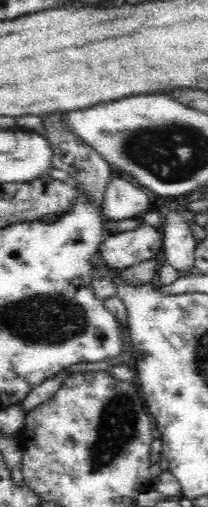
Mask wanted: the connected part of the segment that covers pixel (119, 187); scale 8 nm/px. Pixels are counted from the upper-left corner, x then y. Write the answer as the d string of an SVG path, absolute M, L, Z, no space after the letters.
M116 177L106 186L102 212L109 219L119 221L141 217L148 206L149 199L145 191L125 179Z

